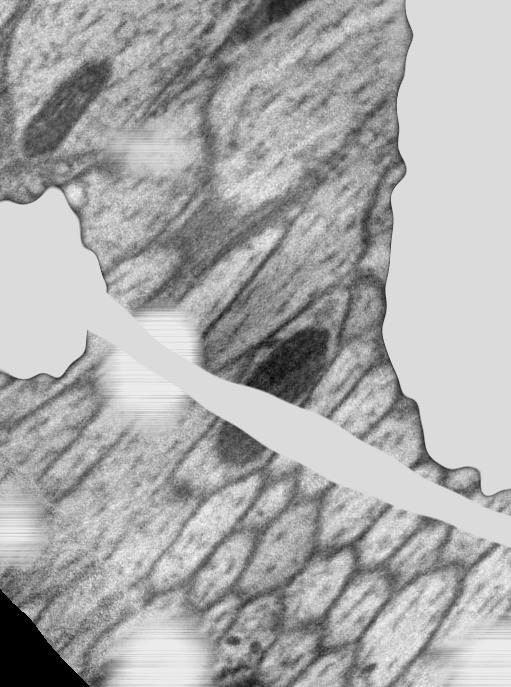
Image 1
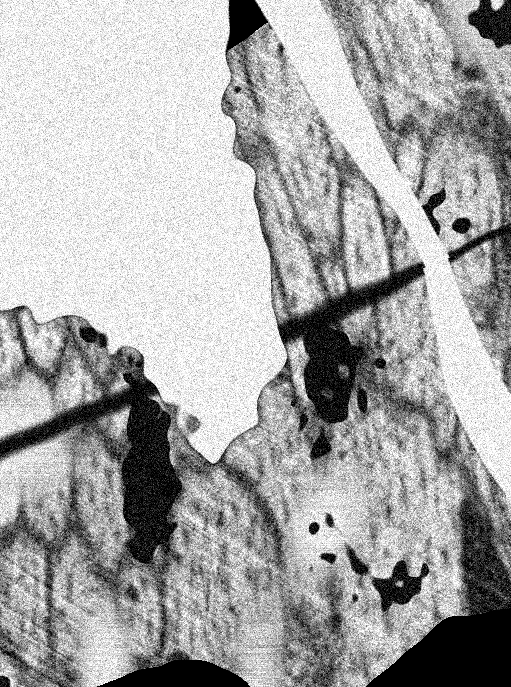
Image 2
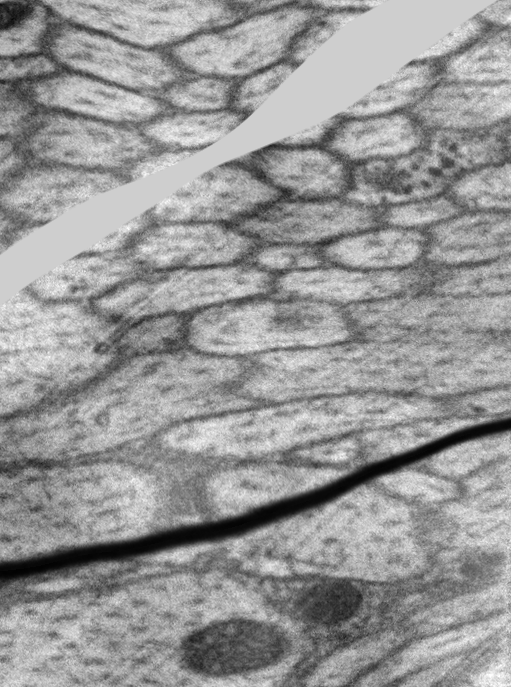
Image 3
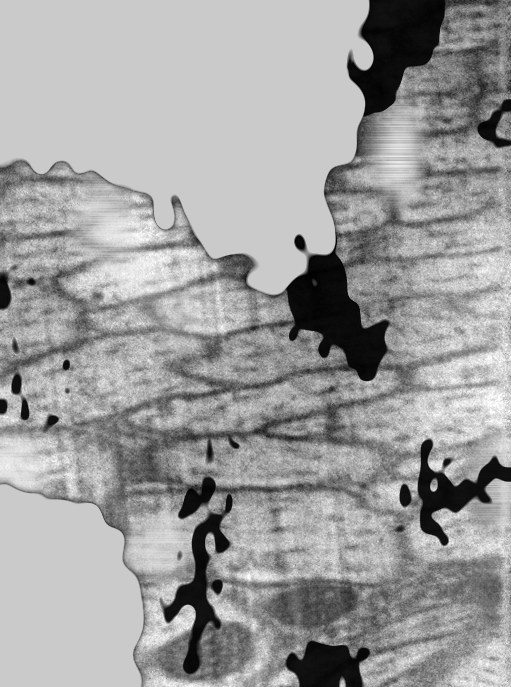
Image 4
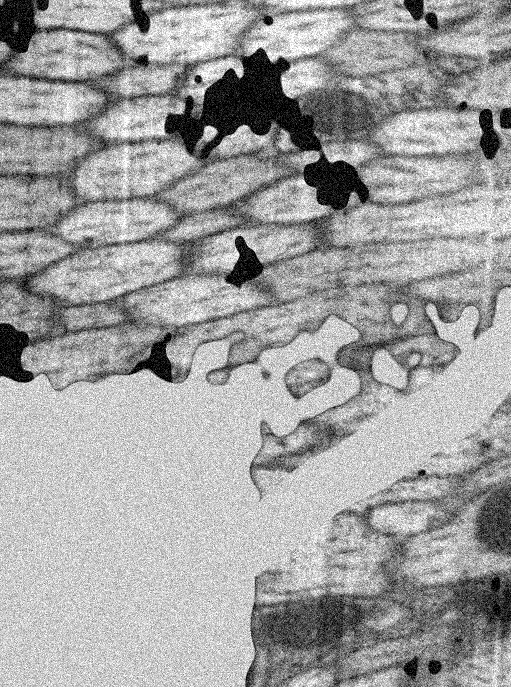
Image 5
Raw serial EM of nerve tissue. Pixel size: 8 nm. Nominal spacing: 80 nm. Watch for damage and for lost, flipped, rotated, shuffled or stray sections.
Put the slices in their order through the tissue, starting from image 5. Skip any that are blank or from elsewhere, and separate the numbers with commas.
5, 4, 3, 2, 1

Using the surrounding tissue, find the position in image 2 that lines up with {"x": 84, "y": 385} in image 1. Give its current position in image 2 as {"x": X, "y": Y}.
{"x": 332, "y": 229}

